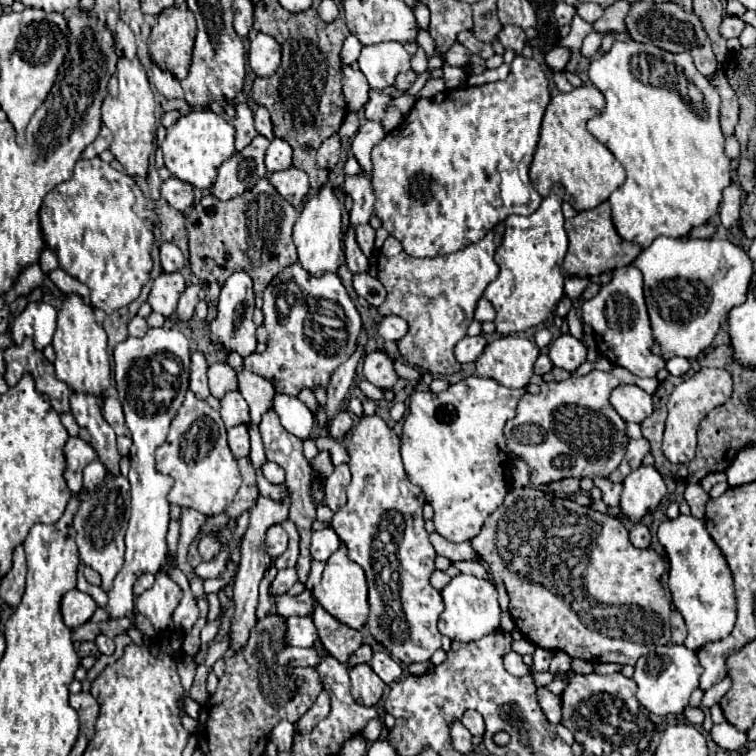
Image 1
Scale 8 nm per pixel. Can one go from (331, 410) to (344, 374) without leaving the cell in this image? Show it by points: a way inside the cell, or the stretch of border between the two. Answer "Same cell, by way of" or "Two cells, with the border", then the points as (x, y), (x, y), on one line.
Same cell, by way of (342, 385)

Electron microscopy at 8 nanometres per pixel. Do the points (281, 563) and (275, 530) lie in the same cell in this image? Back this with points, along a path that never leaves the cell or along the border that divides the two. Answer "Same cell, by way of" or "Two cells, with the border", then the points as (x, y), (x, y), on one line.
Two cells, with the border (273, 560), (282, 555), (288, 548), (289, 535), (282, 527), (282, 524)

